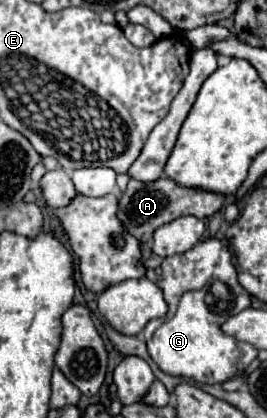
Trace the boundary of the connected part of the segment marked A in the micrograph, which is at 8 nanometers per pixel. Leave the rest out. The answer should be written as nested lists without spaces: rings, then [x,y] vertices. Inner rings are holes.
[[[161,176],[153,182],[137,182],[137,180],[129,180],[125,192],[119,194],[119,210],[117,210],[117,218],[121,220],[121,224],[125,226],[125,230],[129,234],[133,234],[141,244],[153,238],[153,232],[167,224],[173,222],[179,216],[197,216],[197,218],[207,218],[211,214],[215,214],[219,208],[223,206],[223,196],[213,194],[213,192],[203,192],[203,190],[195,190],[195,188],[183,188],[179,184],[175,184],[171,178]]]

